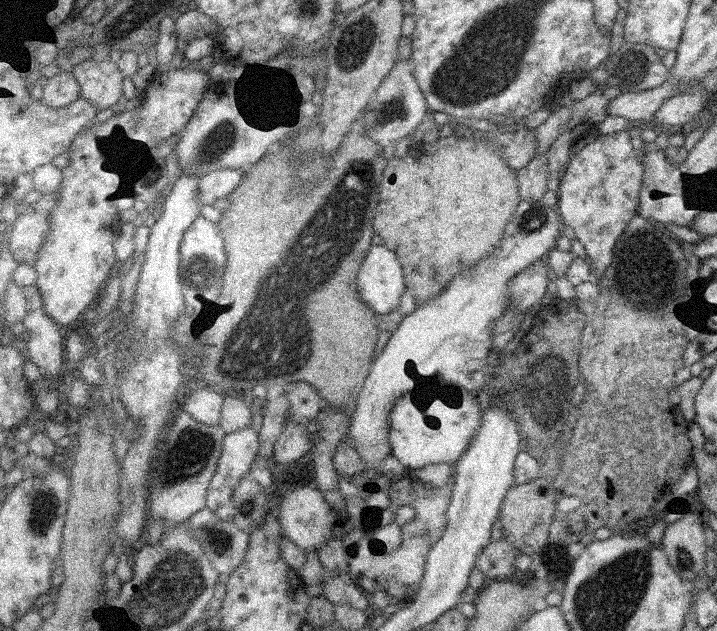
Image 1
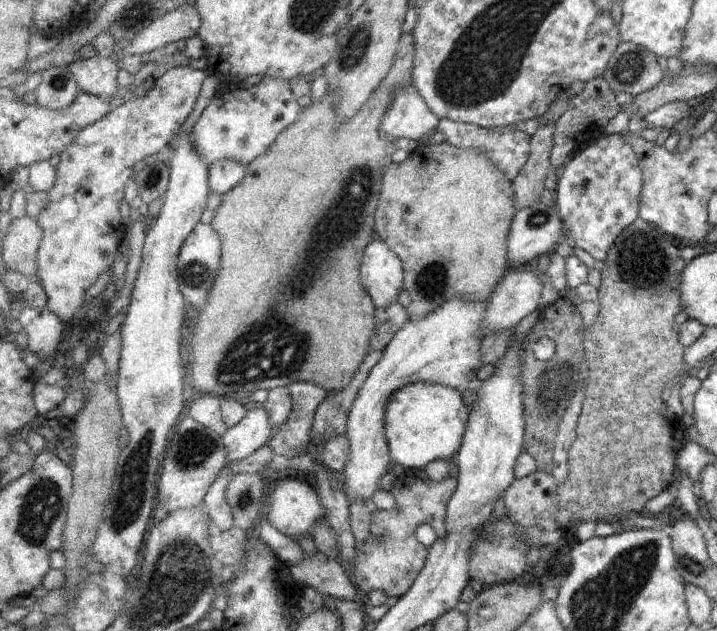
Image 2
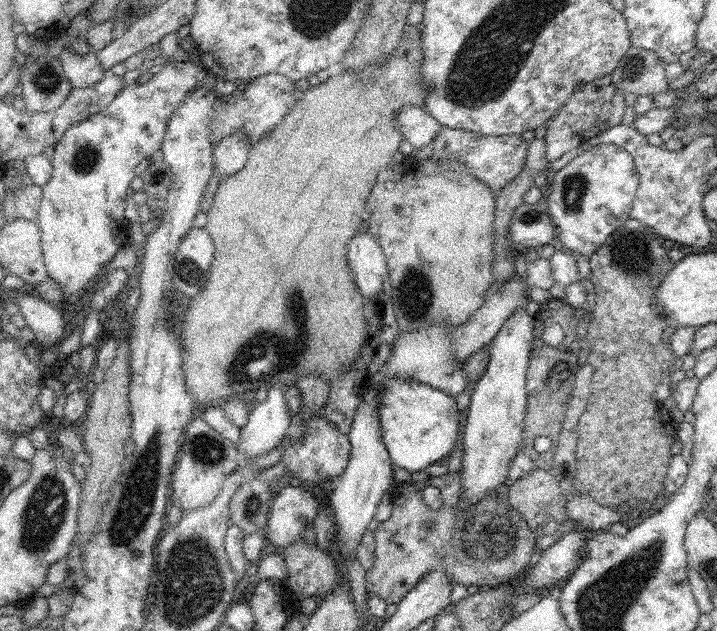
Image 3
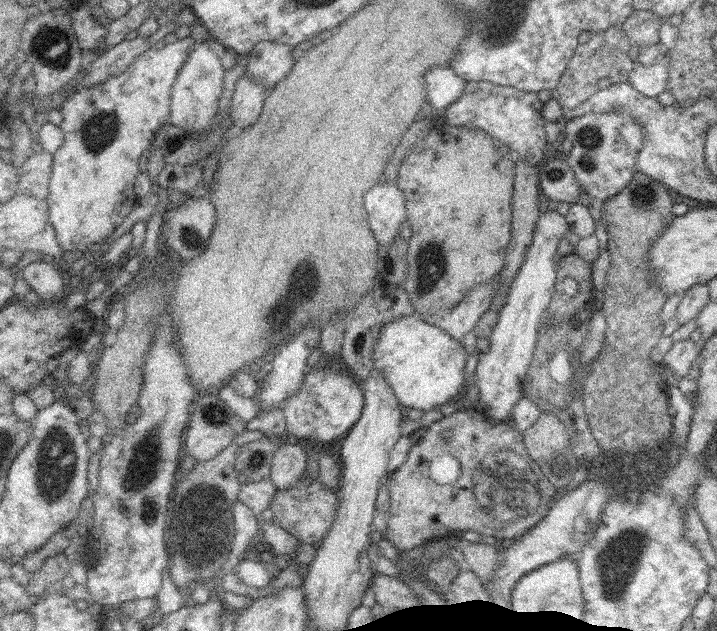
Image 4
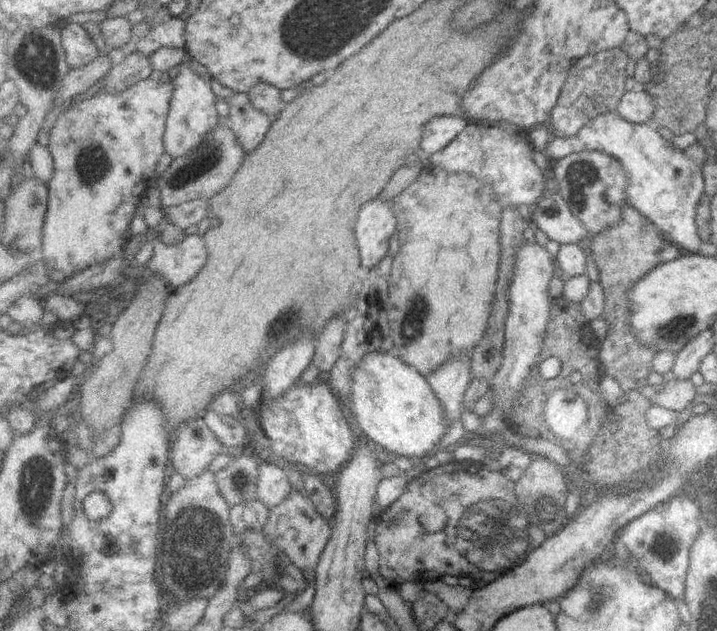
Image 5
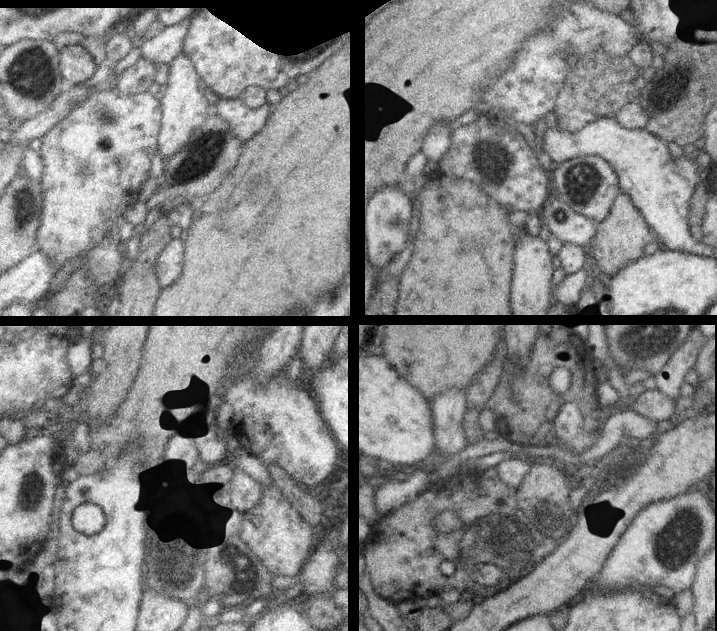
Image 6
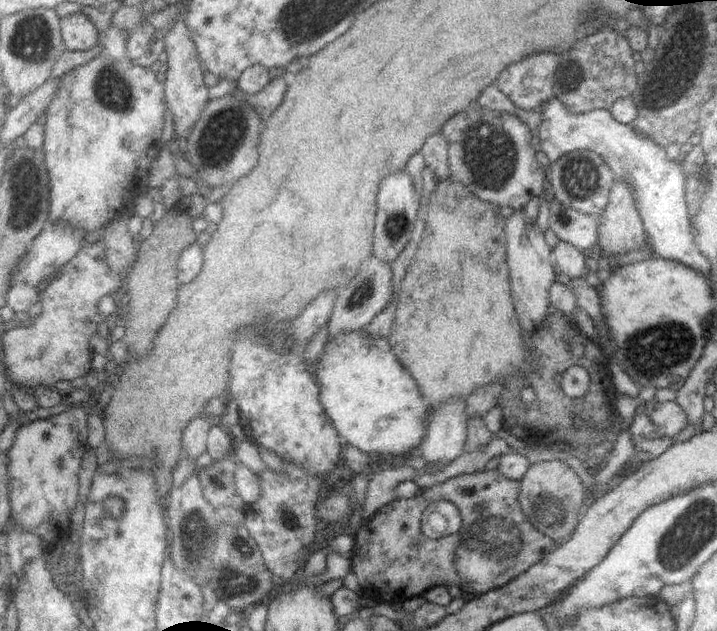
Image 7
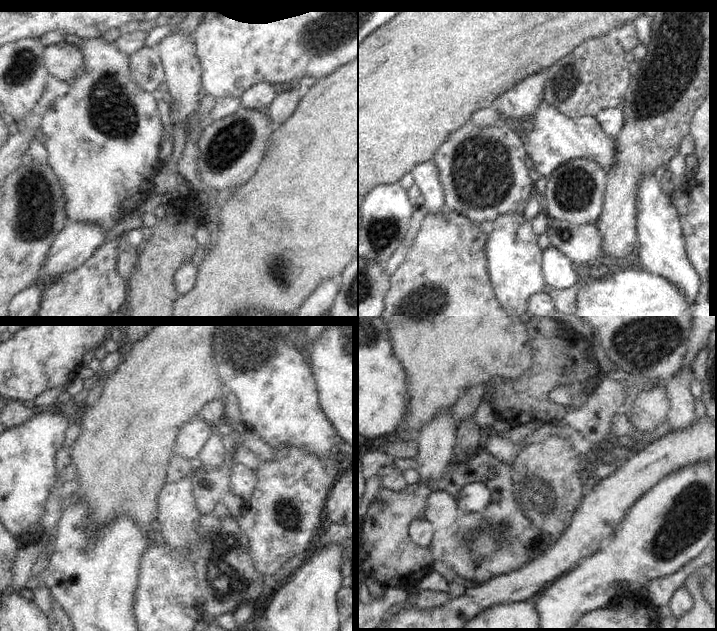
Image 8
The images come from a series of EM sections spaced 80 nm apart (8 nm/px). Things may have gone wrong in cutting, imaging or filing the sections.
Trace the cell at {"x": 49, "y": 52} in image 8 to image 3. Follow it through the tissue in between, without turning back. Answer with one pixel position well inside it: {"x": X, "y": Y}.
{"x": 84, "y": 71}

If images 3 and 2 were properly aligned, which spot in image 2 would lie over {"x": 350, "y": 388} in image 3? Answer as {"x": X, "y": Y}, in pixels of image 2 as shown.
{"x": 349, "y": 386}

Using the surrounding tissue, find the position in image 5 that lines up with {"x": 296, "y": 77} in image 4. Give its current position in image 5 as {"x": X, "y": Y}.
{"x": 292, "y": 119}

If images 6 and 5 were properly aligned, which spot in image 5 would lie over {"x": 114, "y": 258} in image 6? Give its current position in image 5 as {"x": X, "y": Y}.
{"x": 127, "y": 253}

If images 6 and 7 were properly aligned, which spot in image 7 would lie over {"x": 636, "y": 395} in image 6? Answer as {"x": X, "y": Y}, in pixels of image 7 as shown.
{"x": 657, "y": 405}

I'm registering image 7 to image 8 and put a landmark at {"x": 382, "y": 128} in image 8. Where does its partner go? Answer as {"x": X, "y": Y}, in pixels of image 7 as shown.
{"x": 385, "y": 103}

